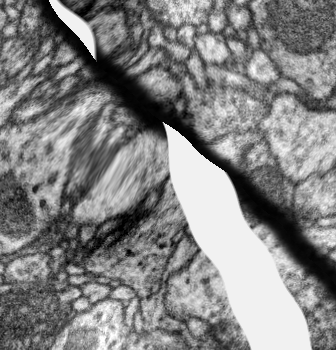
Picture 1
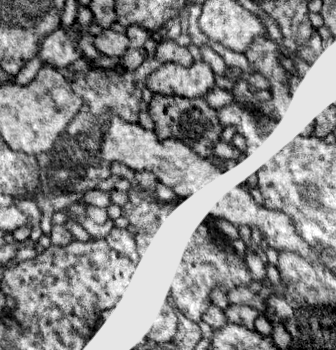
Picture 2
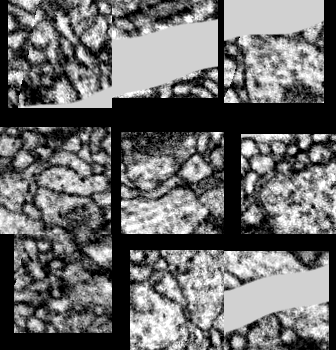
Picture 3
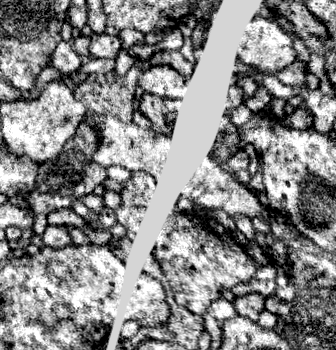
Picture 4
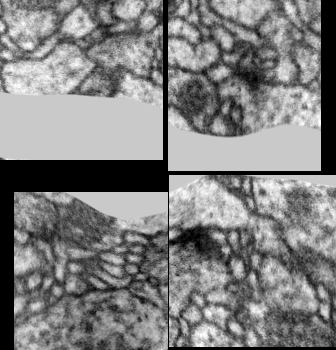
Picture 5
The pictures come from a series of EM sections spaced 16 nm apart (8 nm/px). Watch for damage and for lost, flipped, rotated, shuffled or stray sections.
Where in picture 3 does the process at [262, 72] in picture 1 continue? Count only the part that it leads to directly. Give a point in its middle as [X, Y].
[195, 170]

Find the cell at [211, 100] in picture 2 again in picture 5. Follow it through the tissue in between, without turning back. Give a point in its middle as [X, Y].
[219, 73]

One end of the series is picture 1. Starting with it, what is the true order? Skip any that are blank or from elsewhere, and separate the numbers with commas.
1, 4, 3, 5, 2

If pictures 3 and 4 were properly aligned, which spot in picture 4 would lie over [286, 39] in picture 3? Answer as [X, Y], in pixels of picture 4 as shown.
[298, 131]

